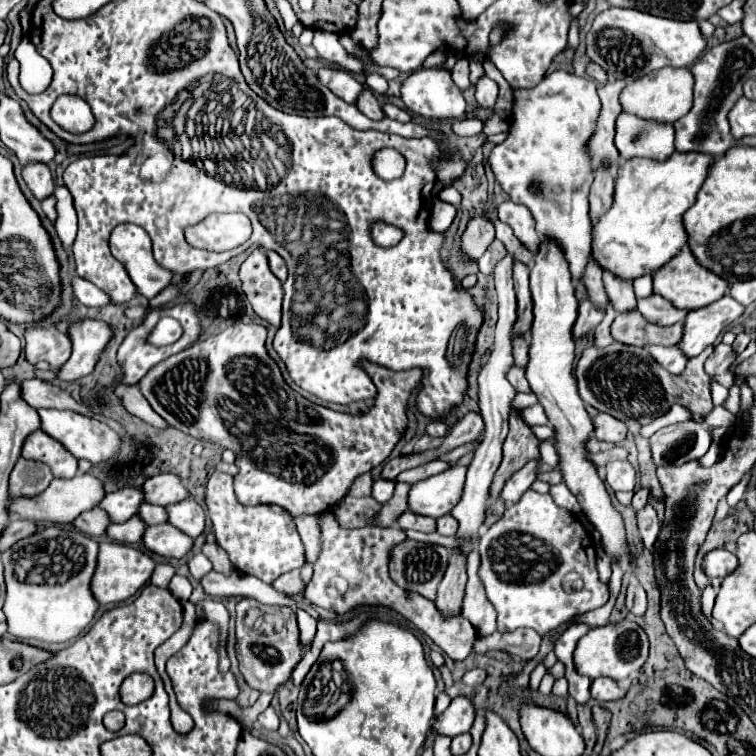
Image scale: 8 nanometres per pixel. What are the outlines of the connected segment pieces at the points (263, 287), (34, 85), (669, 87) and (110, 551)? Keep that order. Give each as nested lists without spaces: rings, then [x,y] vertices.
[[[255,248],[241,264],[239,276],[243,282],[243,292],[247,294],[255,314],[271,326],[279,328],[283,288],[279,278],[269,270],[267,254],[261,248]]]
[[[23,38],[15,50],[15,58],[19,60],[20,84],[29,94],[39,94],[47,90],[53,76],[51,64],[35,50],[29,38]]]
[[[663,68],[655,70],[631,84],[627,84],[621,92],[621,104],[625,112],[637,114],[641,118],[651,118],[659,122],[673,124],[681,116],[685,116],[691,110],[693,102],[693,76],[689,68]]]
[[[101,542],[99,544],[99,560],[97,560],[97,570],[91,582],[93,596],[97,598],[99,604],[117,604],[127,598],[131,598],[141,586],[145,586],[155,570],[155,560],[133,546],[127,544],[117,544],[117,542]]]

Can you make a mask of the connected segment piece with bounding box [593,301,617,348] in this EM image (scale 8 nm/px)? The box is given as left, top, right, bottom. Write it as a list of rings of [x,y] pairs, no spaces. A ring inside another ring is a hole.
[[[611,301],[608,302],[605,317],[602,320],[601,324],[595,328],[595,346],[599,348],[599,346],[609,346],[611,342],[613,342],[613,338],[611,338],[610,327],[613,320],[616,318],[617,313],[613,310],[613,306],[611,306]]]

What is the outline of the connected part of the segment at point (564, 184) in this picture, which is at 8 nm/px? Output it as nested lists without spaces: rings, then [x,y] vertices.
[[[555,70],[537,88],[515,90],[509,138],[497,144],[489,156],[491,170],[509,198],[531,210],[541,236],[555,238],[561,244],[579,300],[587,298],[581,278],[591,252],[587,194],[593,174],[587,140],[595,132],[599,108],[597,84],[591,78]]]

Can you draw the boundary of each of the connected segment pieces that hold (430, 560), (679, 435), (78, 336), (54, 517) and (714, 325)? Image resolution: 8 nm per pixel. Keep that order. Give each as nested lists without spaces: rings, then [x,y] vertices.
[[[407,538],[391,548],[389,574],[401,588],[417,592],[427,600],[435,600],[447,562],[449,550],[445,546]]]
[[[681,422],[657,430],[651,438],[651,456],[657,466],[681,466],[691,460],[699,460],[709,444],[711,436],[707,424]]]
[[[81,318],[71,322],[67,332],[73,342],[73,354],[57,372],[57,378],[75,381],[92,373],[105,346],[113,338],[113,328],[105,320]]]
[[[81,474],[71,480],[59,480],[55,478],[45,492],[41,492],[35,498],[19,498],[9,502],[9,514],[31,520],[31,522],[53,522],[53,524],[69,524],[73,522],[81,512],[87,512],[103,500],[105,488],[103,482],[91,474]]]
[[[725,294],[713,304],[687,312],[687,318],[683,322],[683,340],[677,346],[683,348],[683,354],[687,358],[699,356],[707,346],[715,344],[721,330],[737,320],[743,310],[745,308],[739,302]]]

